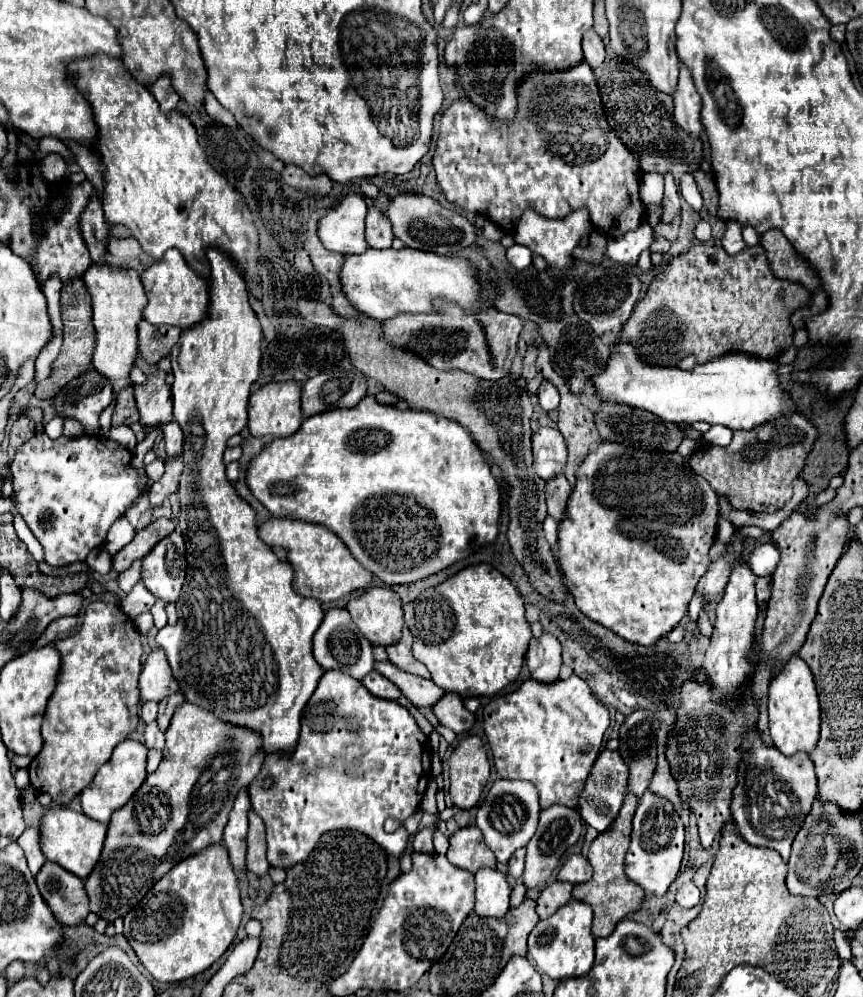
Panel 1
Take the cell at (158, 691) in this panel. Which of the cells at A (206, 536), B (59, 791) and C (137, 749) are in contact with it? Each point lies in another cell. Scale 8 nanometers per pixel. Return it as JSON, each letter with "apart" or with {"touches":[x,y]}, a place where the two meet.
{"A":{"touches":[169,667]},"B":{"touches":[137,685]},"C":"apart"}

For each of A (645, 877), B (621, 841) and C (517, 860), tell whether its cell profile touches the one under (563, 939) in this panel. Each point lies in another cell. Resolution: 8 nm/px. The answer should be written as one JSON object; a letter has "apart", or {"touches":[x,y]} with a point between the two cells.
{"A":"apart","B":{"touches":[592,914]},"C":"apart"}

